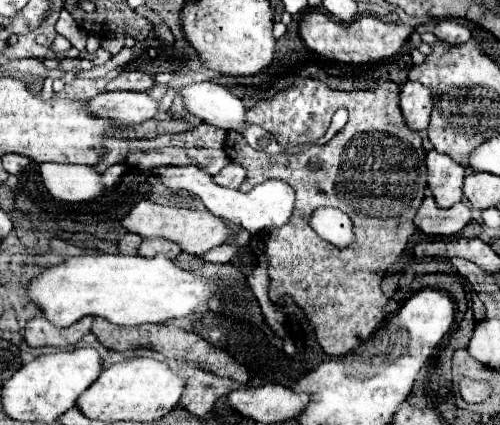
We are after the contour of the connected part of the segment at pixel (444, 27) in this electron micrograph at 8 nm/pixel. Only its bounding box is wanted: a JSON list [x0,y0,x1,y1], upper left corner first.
[434,19,472,45]

